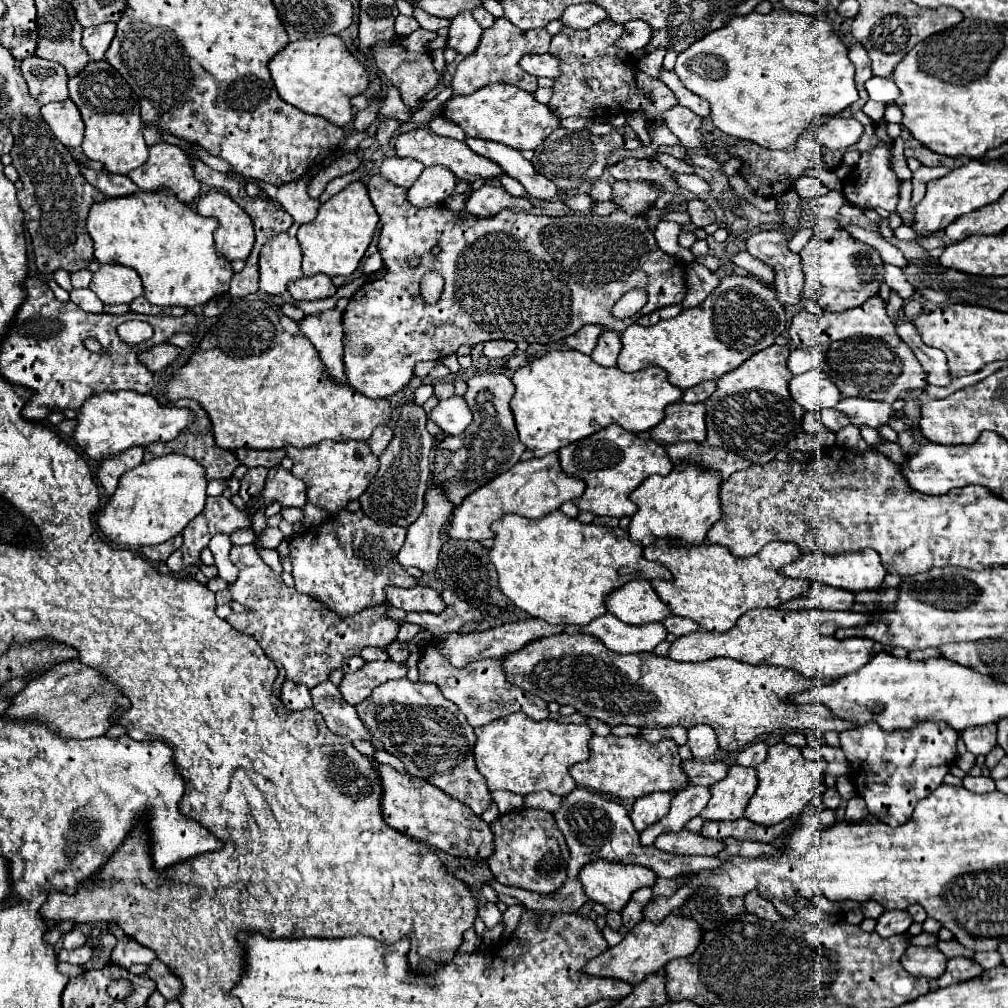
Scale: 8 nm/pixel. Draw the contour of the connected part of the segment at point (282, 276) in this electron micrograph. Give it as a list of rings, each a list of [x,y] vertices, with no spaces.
[[[281,233],[259,255],[259,289],[269,295],[285,293],[293,279],[301,279],[301,247],[295,237]]]

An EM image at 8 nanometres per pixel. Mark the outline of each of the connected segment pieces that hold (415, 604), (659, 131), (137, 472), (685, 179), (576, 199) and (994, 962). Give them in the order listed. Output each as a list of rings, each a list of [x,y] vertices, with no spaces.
[[[385,587],[387,601],[393,607],[401,607],[405,611],[429,611],[429,613],[441,613],[445,609],[445,603],[441,595],[431,589],[431,587],[411,587],[411,589],[401,589],[401,587]]]
[[[667,127],[649,129],[649,135],[651,135],[653,145],[677,145],[679,143],[679,139]]]
[[[163,455],[149,463],[141,463],[133,471],[127,471],[109,505],[99,513],[97,523],[101,531],[121,545],[157,545],[179,535],[187,523],[199,515],[207,499],[207,479],[203,465],[187,455]]]
[[[677,175],[677,179],[679,179],[677,183],[679,183],[683,189],[691,191],[695,197],[705,199],[705,197],[711,195],[711,187],[709,187],[709,183],[703,181],[699,175]]]
[[[567,195],[567,199],[565,199],[565,203],[571,207],[571,209],[575,209],[575,211],[581,211],[581,213],[593,213],[593,207],[597,205],[597,201],[593,199],[593,197],[589,197],[589,195]]]
[[[991,951],[991,953],[977,953],[977,955],[975,955],[975,961],[977,961],[983,969],[993,969],[993,967],[1001,965],[1001,959],[999,959],[999,955],[995,955],[995,951]]]

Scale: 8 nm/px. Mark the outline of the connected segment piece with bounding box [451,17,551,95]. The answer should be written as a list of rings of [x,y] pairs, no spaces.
[[[505,17],[495,19],[493,27],[485,29],[485,33],[481,35],[479,47],[457,65],[455,77],[451,81],[453,93],[455,95],[469,95],[469,93],[473,93],[489,83],[513,83],[513,85],[533,93],[537,89],[537,77],[527,75],[519,67],[519,59],[523,59],[523,55],[547,53],[549,41],[551,41],[549,33],[525,33],[523,29],[509,23],[509,19],[505,19]]]

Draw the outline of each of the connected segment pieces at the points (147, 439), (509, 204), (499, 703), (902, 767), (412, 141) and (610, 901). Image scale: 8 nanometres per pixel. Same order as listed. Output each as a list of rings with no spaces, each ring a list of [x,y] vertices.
[[[133,391],[99,393],[95,399],[87,399],[87,403],[79,409],[73,439],[91,459],[101,461],[135,445],[145,447],[153,441],[171,441],[191,423],[195,423],[195,413],[191,409],[163,407],[153,395],[139,395]]]
[[[483,185],[477,191],[471,193],[471,197],[465,203],[465,211],[477,217],[491,217],[497,215],[501,209],[519,209],[519,211],[531,211],[533,203],[527,197],[511,197],[503,187]]]
[[[431,641],[425,647],[425,651],[421,653],[419,675],[425,683],[435,683],[441,689],[441,693],[461,709],[461,713],[467,717],[469,725],[473,725],[473,727],[491,723],[491,721],[511,715],[515,711],[521,711],[535,721],[543,721],[549,717],[547,703],[543,699],[539,699],[535,695],[527,695],[525,691],[521,691],[519,687],[511,685],[505,679],[499,659],[481,659],[481,661],[473,661],[473,663],[457,669],[451,663],[447,663],[447,659],[443,655],[437,653],[437,649],[433,647],[433,641]]]
[[[867,723],[841,731],[839,739],[853,769],[853,783],[865,799],[869,813],[891,827],[899,827],[911,819],[915,803],[943,783],[943,777],[949,773],[947,765],[957,755],[957,731],[945,723],[921,723],[911,731],[895,733],[885,733],[879,725]]]
[[[419,127],[413,131],[401,133],[395,141],[395,155],[397,157],[413,157],[413,159],[421,161],[425,167],[431,167],[431,165],[447,167],[457,179],[463,179],[467,183],[473,183],[477,179],[483,179],[483,181],[497,179],[503,173],[503,169],[495,161],[487,161],[485,157],[475,155],[465,143],[449,139],[449,137],[441,137],[435,131],[431,131],[429,127]]]
[[[599,859],[595,863],[587,863],[577,877],[583,885],[583,891],[589,901],[605,905],[609,911],[621,911],[631,893],[639,887],[653,887],[655,873],[643,865],[623,865],[623,863],[607,863]]]

